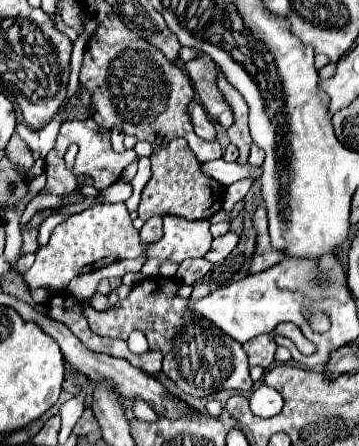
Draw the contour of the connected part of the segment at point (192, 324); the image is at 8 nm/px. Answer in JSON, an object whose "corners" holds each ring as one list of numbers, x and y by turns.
{"corners":[[154,276,136,284,126,300,118,300,112,310,98,312,84,302,84,314,90,330,98,336,128,340,130,332,140,330,146,334,150,348,164,354,162,372,176,382,176,386,190,396,210,396,224,388,248,392,252,378,248,372,248,358,242,344,228,338,212,322,198,318,186,310,188,300,176,298,180,282,176,278]]}

